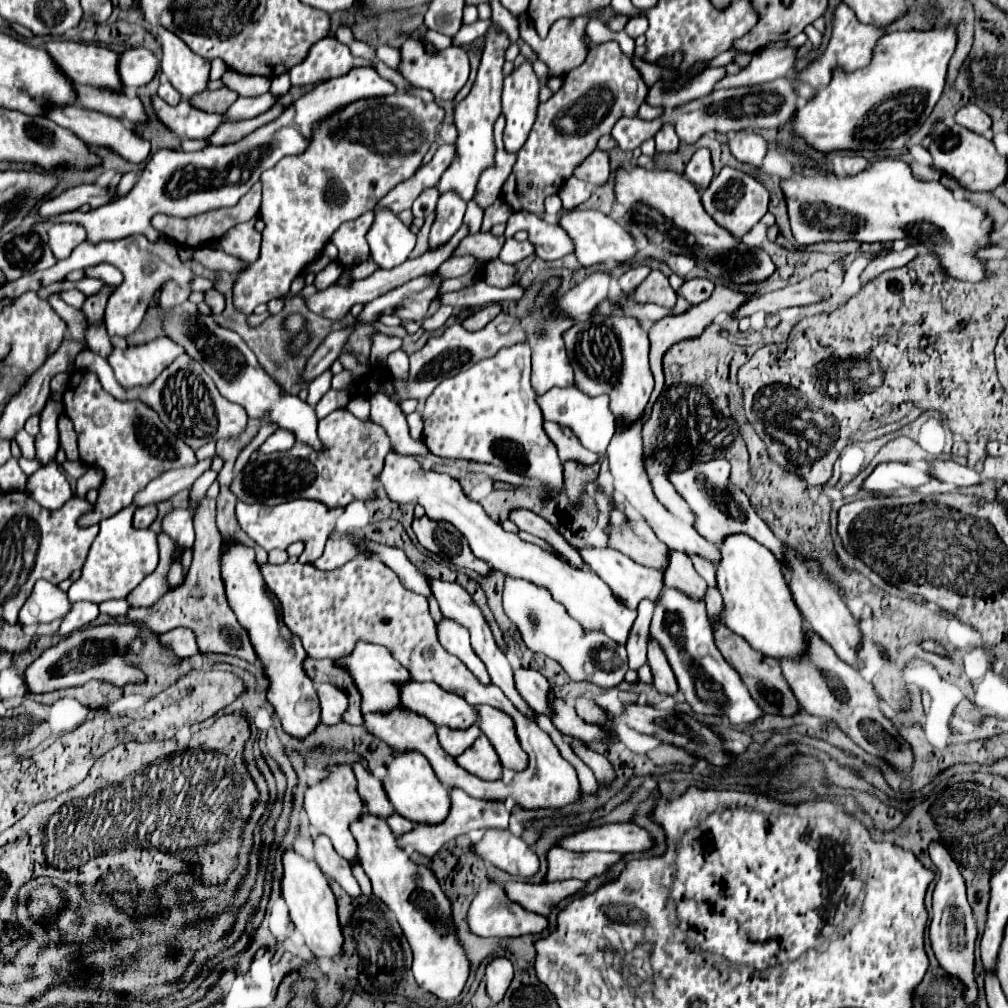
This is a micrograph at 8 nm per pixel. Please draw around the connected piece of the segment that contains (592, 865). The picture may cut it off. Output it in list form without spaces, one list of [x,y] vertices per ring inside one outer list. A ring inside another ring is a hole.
[[[550,848],[546,854],[548,872],[546,882],[554,880],[590,880],[592,876],[602,876],[608,866],[620,860],[620,854],[614,852],[570,852],[560,848]]]

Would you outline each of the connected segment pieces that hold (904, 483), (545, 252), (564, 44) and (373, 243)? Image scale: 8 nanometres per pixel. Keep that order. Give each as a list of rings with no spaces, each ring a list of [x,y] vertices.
[[[888,462],[880,464],[870,478],[864,482],[864,490],[878,492],[882,496],[888,494],[904,494],[918,486],[924,486],[932,480],[928,472],[922,472],[910,464],[904,462]]]
[[[512,212],[506,226],[506,238],[512,238],[518,230],[528,232],[528,240],[532,242],[534,252],[542,260],[556,260],[574,250],[570,236],[558,224],[546,224],[536,214]]]
[[[520,14],[518,20],[520,38],[536,52],[538,60],[548,66],[548,78],[566,76],[584,62],[588,50],[584,50],[580,38],[584,38],[584,26],[590,18],[562,18],[550,28],[546,40],[532,30],[532,22],[528,22],[526,14]]]
[[[380,210],[368,232],[370,258],[380,268],[394,268],[408,260],[416,246],[416,234],[390,210]]]

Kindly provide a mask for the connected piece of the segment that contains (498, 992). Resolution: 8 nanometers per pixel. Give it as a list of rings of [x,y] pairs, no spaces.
[[[496,956],[486,964],[486,990],[492,1002],[500,1002],[512,982],[512,964],[504,956]]]

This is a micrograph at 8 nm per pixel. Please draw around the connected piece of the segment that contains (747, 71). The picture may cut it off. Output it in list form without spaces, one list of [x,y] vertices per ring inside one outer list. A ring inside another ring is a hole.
[[[764,48],[756,52],[750,64],[740,74],[728,74],[720,82],[716,82],[714,90],[718,88],[738,88],[738,86],[756,86],[764,82],[772,82],[776,78],[784,78],[794,64],[796,48]]]

